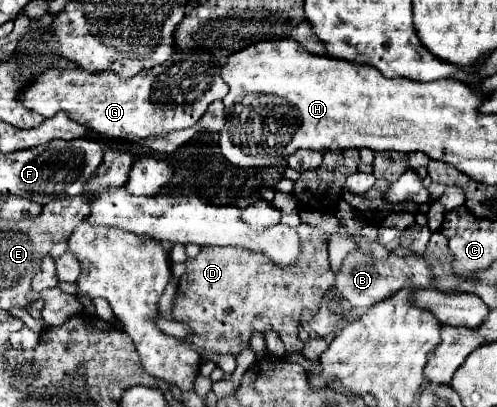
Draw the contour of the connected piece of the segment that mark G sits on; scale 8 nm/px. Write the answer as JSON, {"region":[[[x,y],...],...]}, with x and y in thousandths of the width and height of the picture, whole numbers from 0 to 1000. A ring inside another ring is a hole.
{"region":[[[374,120],[346,135],[326,160],[286,170],[274,189],[245,194],[229,174],[181,179],[161,165],[97,170],[44,229],[48,263],[109,287],[117,273],[141,278],[157,302],[177,307],[209,337],[314,337],[350,317],[390,307],[435,243],[451,243],[459,209],[443,189],[443,160],[431,165],[431,135],[398,120]],[[439,170],[439,174],[431,174]]]}

